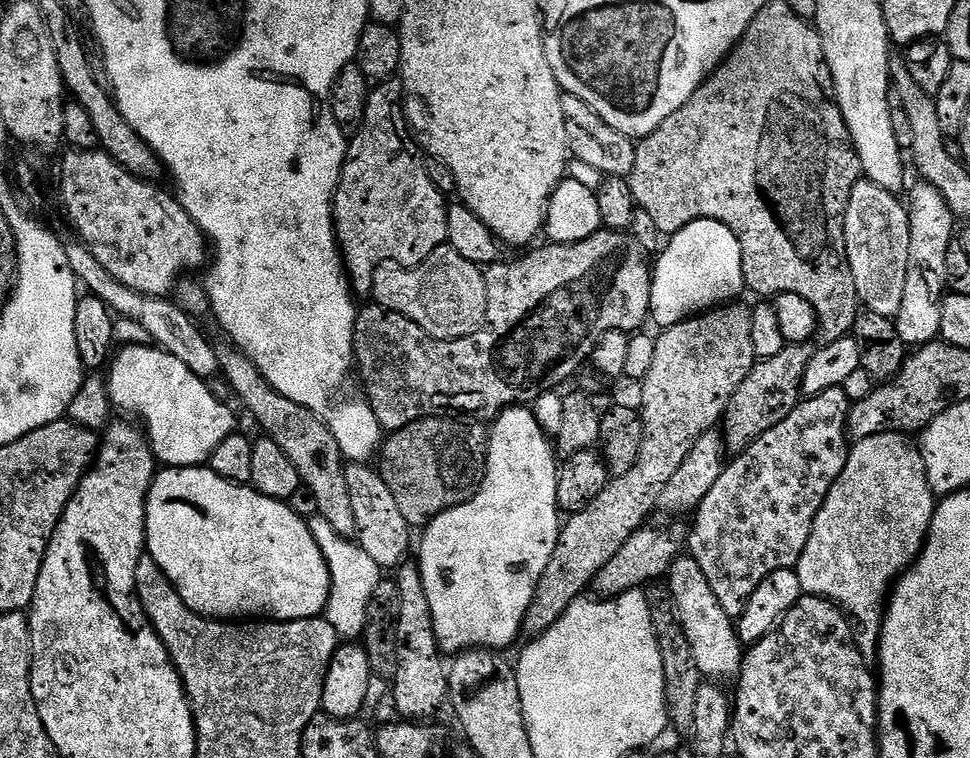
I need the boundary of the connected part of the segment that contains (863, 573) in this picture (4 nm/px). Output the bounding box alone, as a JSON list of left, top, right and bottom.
[794,431,938,662]

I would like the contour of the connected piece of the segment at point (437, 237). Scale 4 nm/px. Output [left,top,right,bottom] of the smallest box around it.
[332,78,448,297]

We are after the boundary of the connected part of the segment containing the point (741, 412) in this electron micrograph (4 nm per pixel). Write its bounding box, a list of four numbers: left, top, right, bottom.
[722,343,813,453]

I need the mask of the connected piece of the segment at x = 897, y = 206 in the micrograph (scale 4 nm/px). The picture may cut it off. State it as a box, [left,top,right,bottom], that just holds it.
[844,178,910,318]

